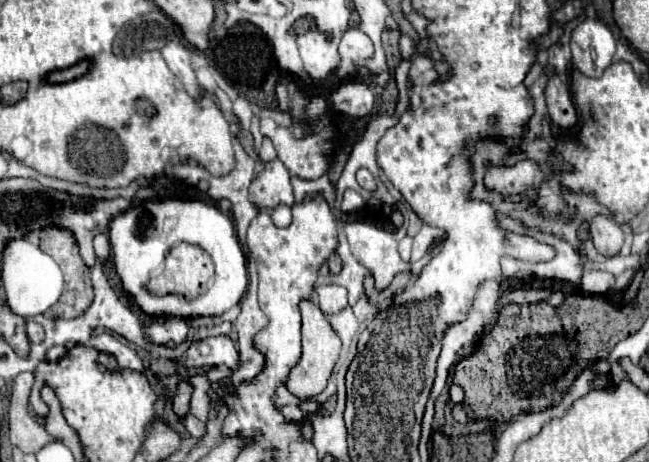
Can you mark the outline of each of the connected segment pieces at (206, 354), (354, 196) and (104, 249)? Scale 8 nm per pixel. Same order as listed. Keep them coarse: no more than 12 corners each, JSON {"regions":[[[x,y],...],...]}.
{"regions":[[[229,336],[191,344],[179,358],[185,368],[241,364]],[[345,190],[343,212],[355,212],[365,200],[355,190]],[[107,234],[95,236],[95,254],[107,260],[111,246]]]}

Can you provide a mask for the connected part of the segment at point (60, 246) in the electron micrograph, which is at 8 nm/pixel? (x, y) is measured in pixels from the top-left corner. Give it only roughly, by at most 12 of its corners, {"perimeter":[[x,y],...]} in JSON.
{"perimeter":[[39,232],[65,288],[45,316],[77,318],[93,302],[89,268],[71,232]]}

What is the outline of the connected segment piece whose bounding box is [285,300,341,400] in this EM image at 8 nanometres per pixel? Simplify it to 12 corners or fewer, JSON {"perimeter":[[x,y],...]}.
{"perimeter":[[311,300],[301,302],[303,356],[287,390],[307,400],[325,390],[341,340]]}

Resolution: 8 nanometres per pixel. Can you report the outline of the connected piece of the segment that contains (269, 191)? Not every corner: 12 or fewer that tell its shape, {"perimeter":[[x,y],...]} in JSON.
{"perimeter":[[280,160],[265,168],[249,186],[257,208],[293,206],[288,170]]}

